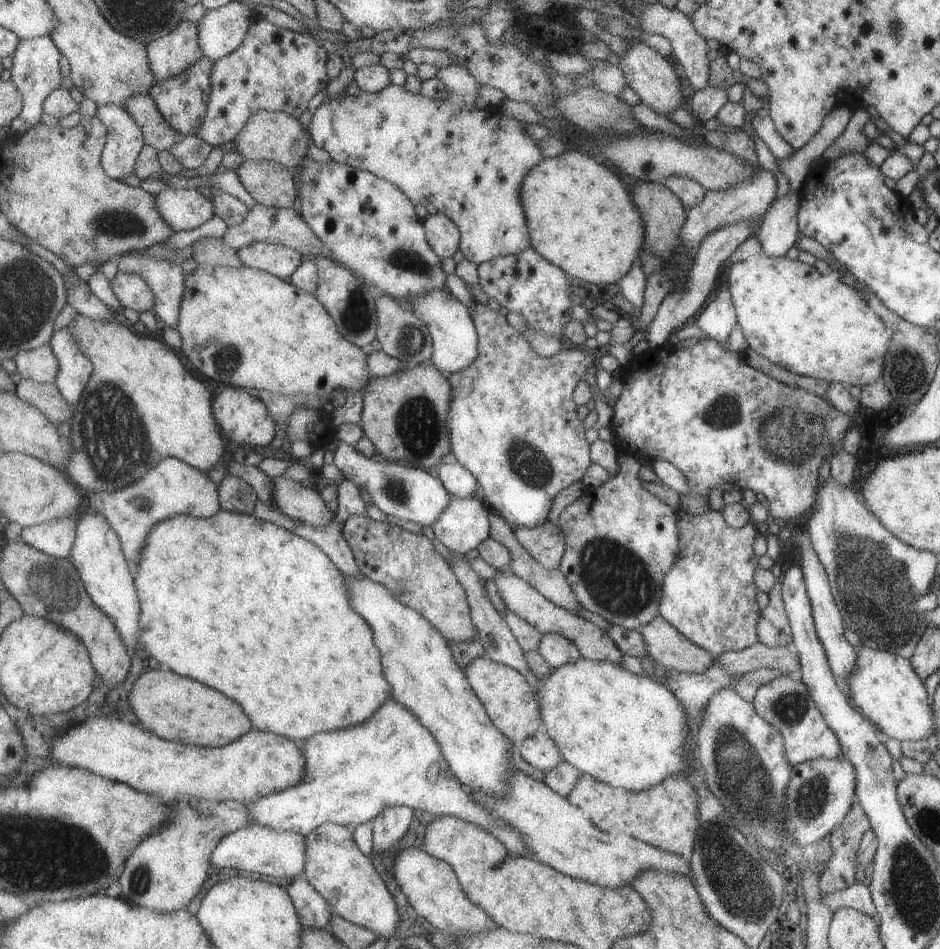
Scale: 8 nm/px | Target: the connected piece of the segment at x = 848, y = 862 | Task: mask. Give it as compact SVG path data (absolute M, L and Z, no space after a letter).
M854 803L841 824L830 832L831 856L818 880L822 895L831 894L835 890L845 890L853 884L856 871L855 853L862 834L869 828L870 822L865 812Z

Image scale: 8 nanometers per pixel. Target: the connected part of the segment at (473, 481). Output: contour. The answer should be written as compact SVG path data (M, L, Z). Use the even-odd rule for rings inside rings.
M458 460L455 463L441 465L438 477L443 481L447 492L459 498L473 498L477 492L477 478Z

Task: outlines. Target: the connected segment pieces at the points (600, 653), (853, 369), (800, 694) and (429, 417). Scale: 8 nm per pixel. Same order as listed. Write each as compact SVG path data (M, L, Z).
M501 571L501 574L495 574L493 580L502 600L506 603L506 607L511 608L521 618L525 618L529 624L533 624L544 635L549 633L563 634L571 642L574 642L582 655L589 660L609 661L618 665L622 661L621 649L614 643L614 640L611 640L610 636L607 636L603 629L551 602L549 598L543 596L538 588L533 588L529 582L519 578L515 573Z
M763 251L757 256L732 262L729 269L729 302L735 309L736 324L753 352L791 374L824 380L829 384L839 383L855 390L881 377L883 356L887 350L887 340L891 338L891 330L885 328L857 290L839 282L835 272L830 271L823 276L814 267L797 259L767 256Z
M788 675L773 678L760 686L753 700L750 702L754 711L765 721L777 728L777 732L783 738L783 756L787 764L795 766L806 760L814 758L837 758L841 753L839 742L831 728L827 728L823 716L819 714L815 702L811 700L807 686L803 682L792 681Z
M433 362L408 367L391 376L374 376L364 391L362 427L383 458L387 461L401 461L429 470L441 464L443 456L451 450L451 430L449 430L449 410L453 402L453 386L444 373Z

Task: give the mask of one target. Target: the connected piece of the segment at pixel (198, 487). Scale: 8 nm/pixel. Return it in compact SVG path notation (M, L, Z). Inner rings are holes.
M175 456L163 458L157 466L153 466L151 476L147 476L145 480L137 480L131 483L131 486L121 488L117 492L103 491L87 494L86 500L90 506L93 506L95 512L107 518L111 528L117 532L122 540L123 552L132 567L141 562L151 530L163 520L177 515L211 518L223 509L219 487L209 478L207 472Z

